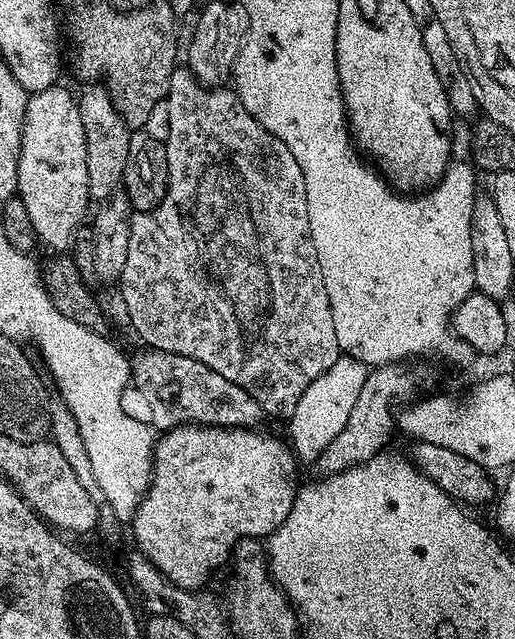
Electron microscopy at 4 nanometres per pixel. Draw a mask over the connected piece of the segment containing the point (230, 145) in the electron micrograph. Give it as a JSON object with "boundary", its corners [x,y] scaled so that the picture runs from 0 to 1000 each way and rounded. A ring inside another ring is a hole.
{"boundary":[[[342,105],[332,124],[332,142],[320,158],[328,166],[328,216],[320,221],[328,247],[328,291],[320,310],[295,332],[262,332],[250,360],[250,399],[243,402],[243,423],[235,429],[227,455],[243,463],[250,479],[252,512],[280,534],[283,543],[320,548],[328,554],[348,554],[375,560],[460,598],[511,637],[520,653],[563,654],[584,629],[584,617],[600,610],[608,592],[623,592],[647,567],[662,556],[654,541],[654,521],[647,516],[647,485],[639,479],[639,460],[631,460],[631,441],[623,435],[623,410],[616,410],[616,391],[608,391],[608,372],[600,360],[600,329],[592,310],[592,279],[577,247],[561,241],[561,228],[546,222],[464,158],[447,136],[404,138],[379,124],[369,106]]]}

